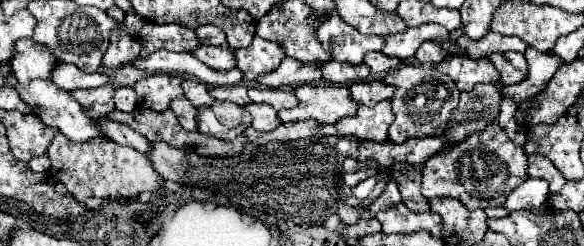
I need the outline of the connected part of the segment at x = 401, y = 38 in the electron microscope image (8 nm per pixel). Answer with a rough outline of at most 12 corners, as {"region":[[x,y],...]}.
{"region":[[422,24],[386,36],[382,54],[408,60],[424,40],[438,40],[450,54],[462,54],[450,44],[448,30]]}

